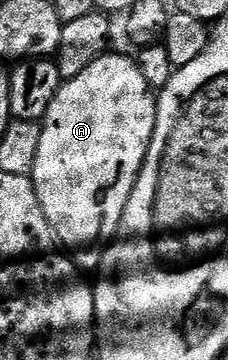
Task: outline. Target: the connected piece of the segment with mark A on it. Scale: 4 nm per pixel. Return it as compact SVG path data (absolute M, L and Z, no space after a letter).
M114 52L102 54L85 68L85 72L81 72L81 76L66 79L59 87L53 104L49 104L49 112L43 117L37 164L29 177L35 184L45 220L62 245L64 242L75 250L83 250L98 242L110 243L120 233L123 213L143 170L143 161L147 158L155 131L156 105L156 95L145 76L141 76L138 61Z

